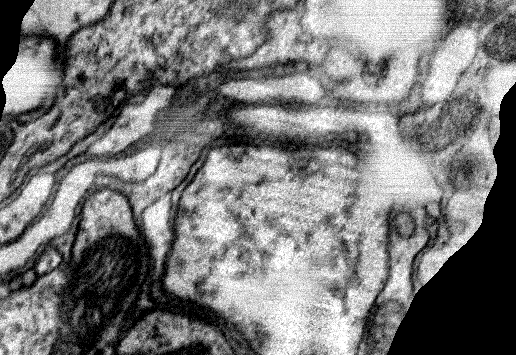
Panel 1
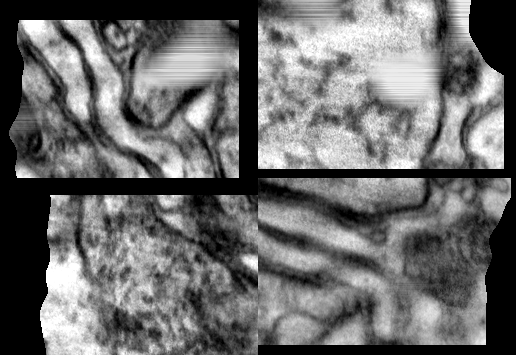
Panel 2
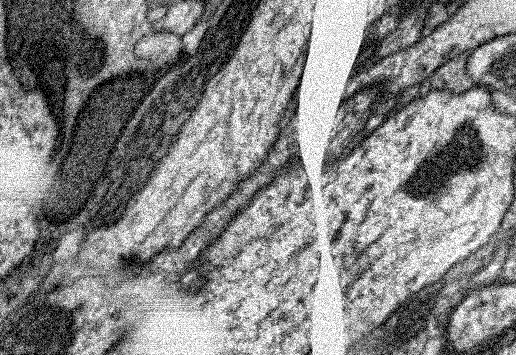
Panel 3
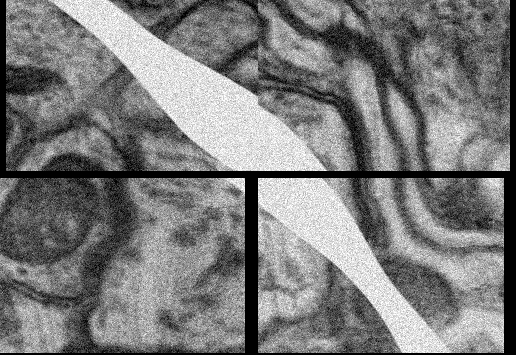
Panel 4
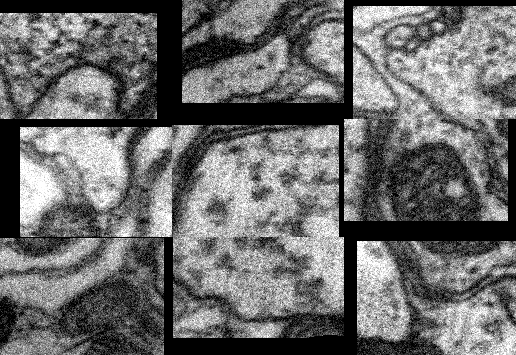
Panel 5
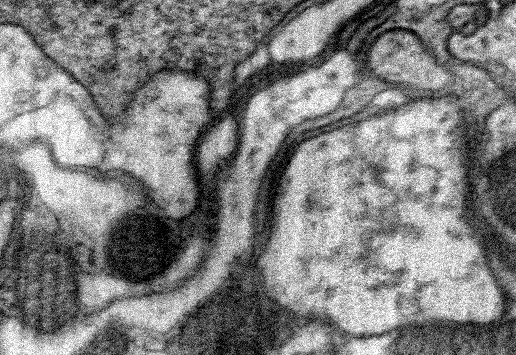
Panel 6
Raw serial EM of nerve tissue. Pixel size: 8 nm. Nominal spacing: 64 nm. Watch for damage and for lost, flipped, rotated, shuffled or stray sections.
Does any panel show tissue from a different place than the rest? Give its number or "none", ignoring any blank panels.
3

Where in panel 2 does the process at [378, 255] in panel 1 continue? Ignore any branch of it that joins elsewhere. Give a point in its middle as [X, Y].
[342, 106]

